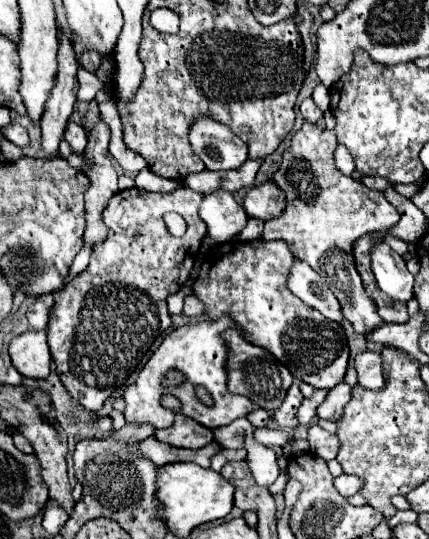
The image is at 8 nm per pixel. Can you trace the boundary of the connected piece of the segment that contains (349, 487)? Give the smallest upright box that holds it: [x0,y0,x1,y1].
[334,476,362,496]

